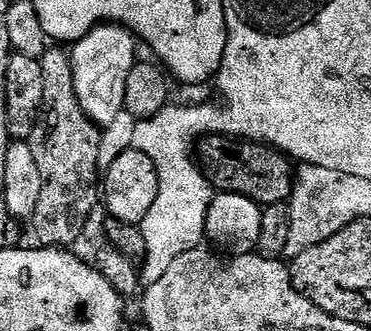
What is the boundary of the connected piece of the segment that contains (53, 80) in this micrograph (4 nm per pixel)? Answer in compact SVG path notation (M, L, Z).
M60 46L45 48L40 57L42 66L42 98L44 111L40 113L30 143L38 170L42 173L42 194L30 227L36 231L41 245L67 249L84 232L96 204L98 208L98 148L101 129L82 110L74 90L72 57Z

